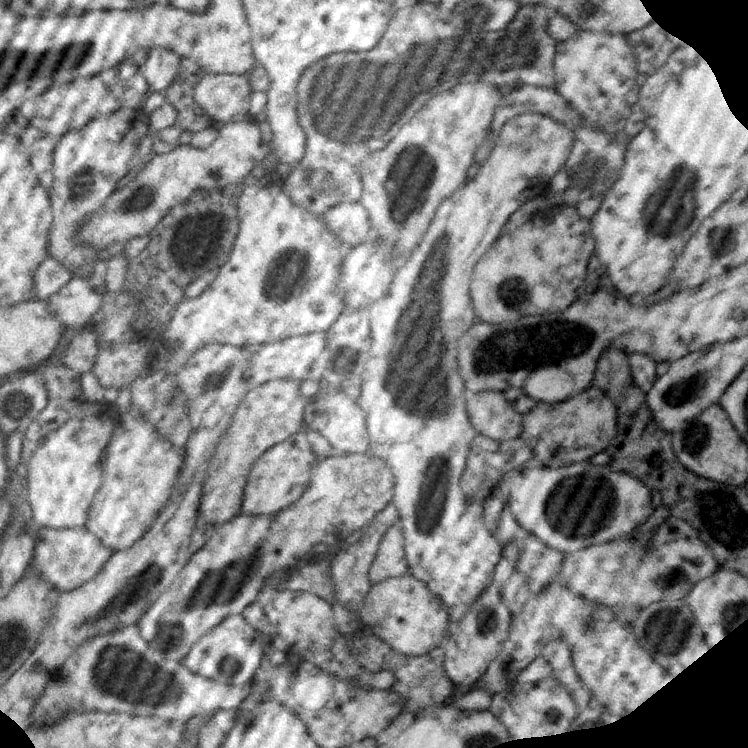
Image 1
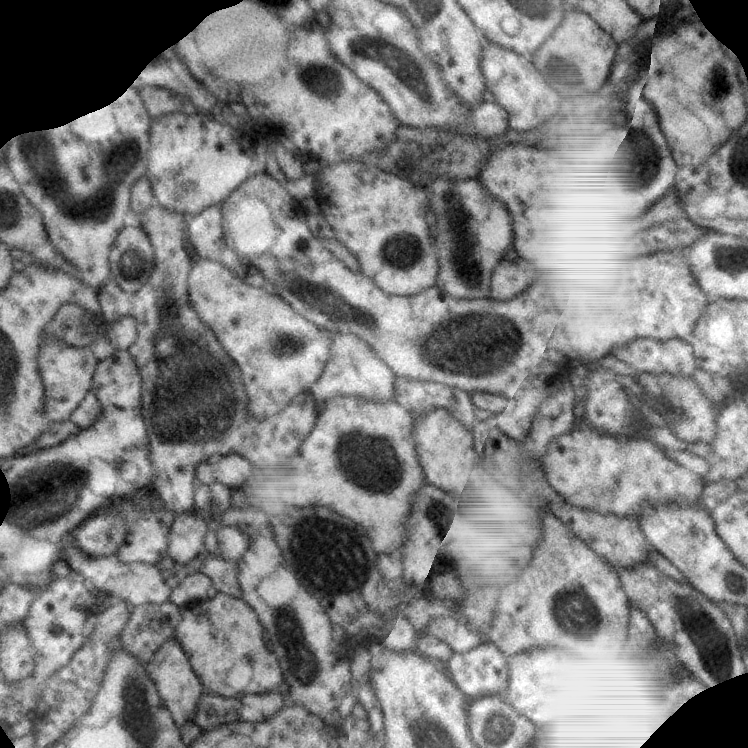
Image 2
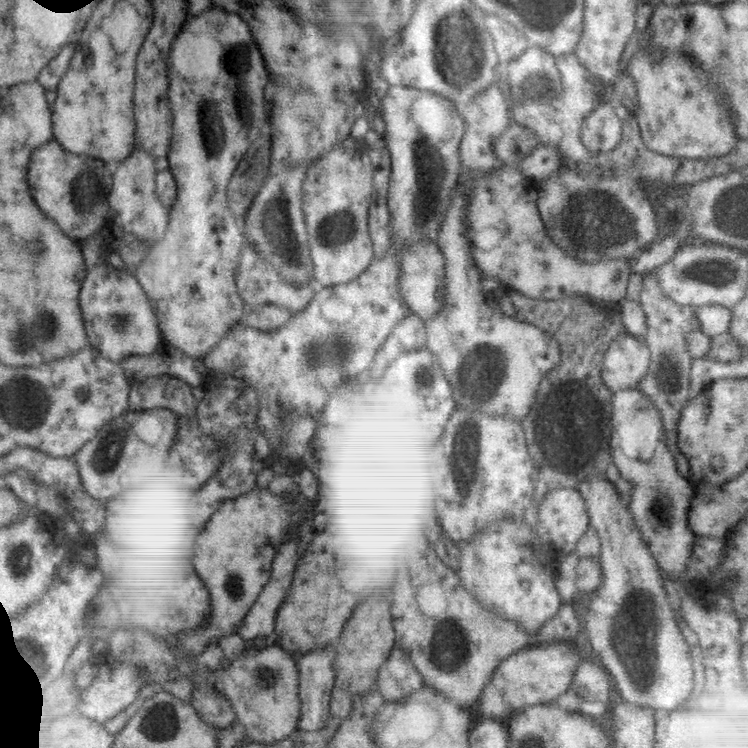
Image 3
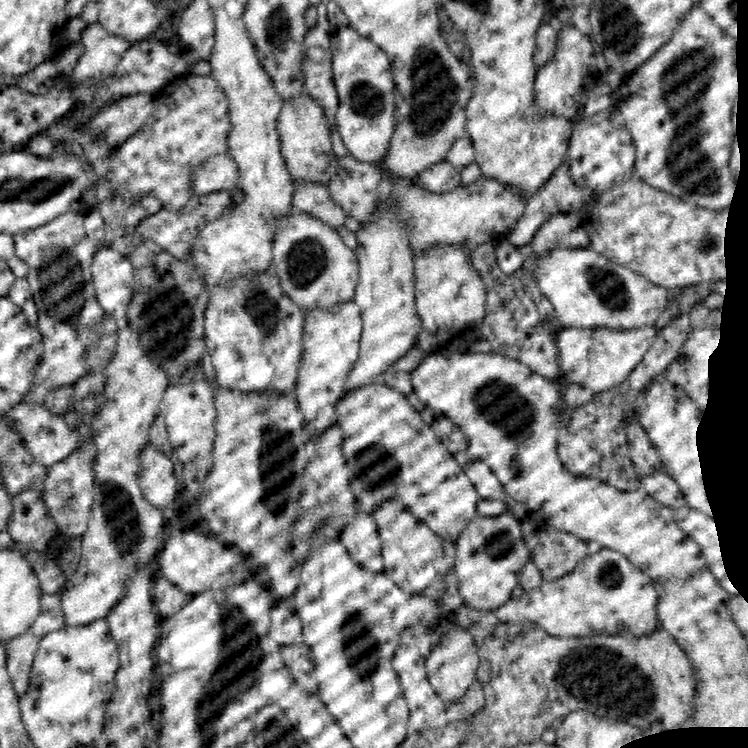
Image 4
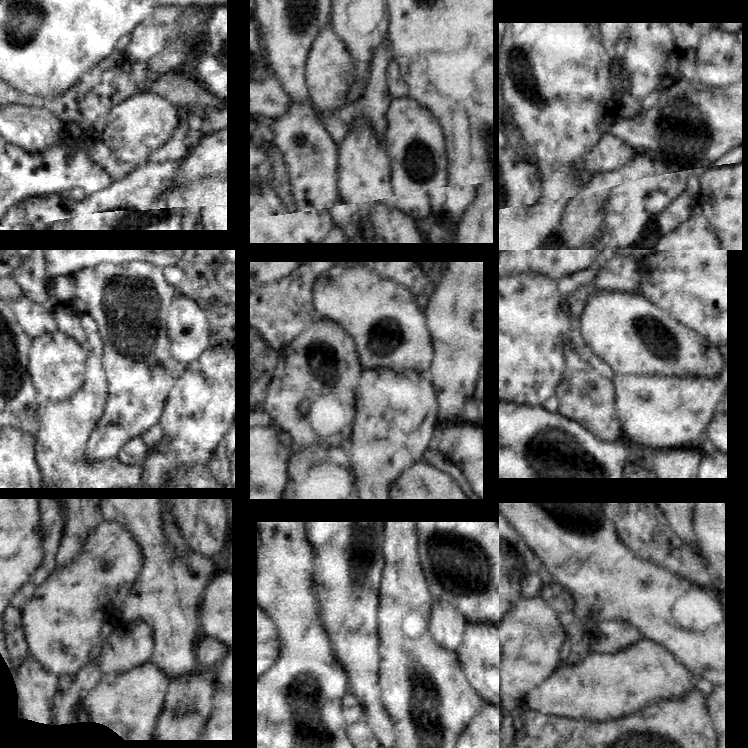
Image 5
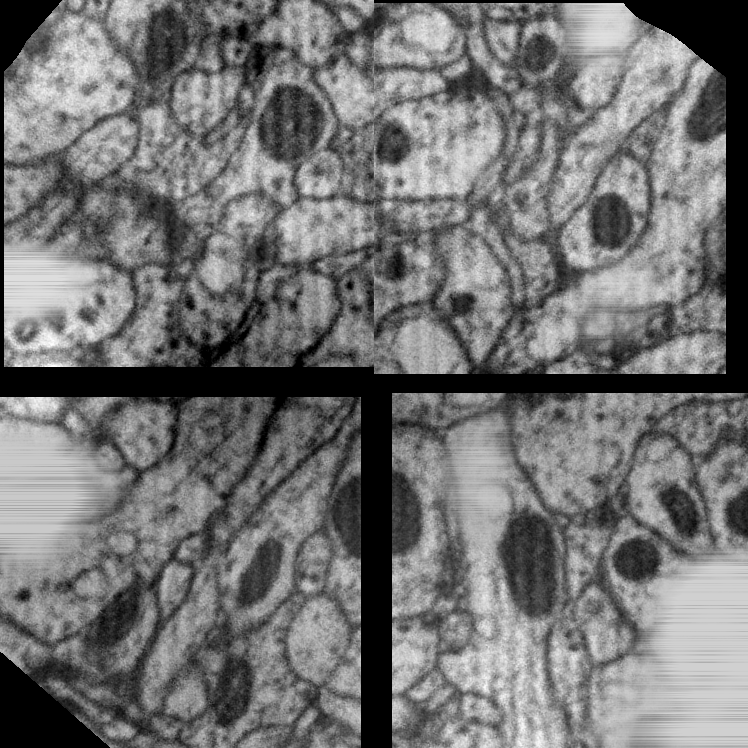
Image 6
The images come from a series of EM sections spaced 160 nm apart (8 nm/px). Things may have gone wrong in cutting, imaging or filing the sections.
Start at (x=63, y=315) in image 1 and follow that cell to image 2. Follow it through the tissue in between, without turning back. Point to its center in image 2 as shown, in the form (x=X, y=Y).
(x=398, y=634)

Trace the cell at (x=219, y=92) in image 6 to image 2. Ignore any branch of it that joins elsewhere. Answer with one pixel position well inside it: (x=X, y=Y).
(x=223, y=637)

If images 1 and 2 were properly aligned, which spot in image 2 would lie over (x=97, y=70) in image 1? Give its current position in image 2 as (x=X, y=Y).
(x=156, y=649)

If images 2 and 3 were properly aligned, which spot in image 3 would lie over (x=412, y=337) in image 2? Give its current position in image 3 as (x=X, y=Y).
(x=371, y=313)

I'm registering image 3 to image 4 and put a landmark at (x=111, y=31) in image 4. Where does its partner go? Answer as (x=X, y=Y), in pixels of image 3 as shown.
(x=591, y=121)

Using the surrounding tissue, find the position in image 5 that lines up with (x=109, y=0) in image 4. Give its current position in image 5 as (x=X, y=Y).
(x=158, y=43)

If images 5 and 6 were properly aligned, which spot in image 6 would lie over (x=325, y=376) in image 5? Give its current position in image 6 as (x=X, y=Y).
(x=386, y=299)

